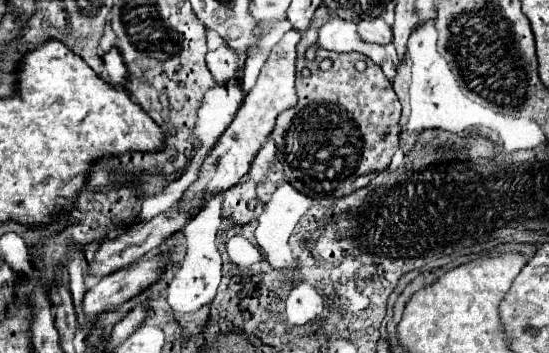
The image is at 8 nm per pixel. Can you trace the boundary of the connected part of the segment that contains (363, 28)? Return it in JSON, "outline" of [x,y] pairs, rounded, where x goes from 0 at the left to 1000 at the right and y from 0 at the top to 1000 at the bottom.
{"outline":[[[698,51],[658,57],[650,68],[650,91],[661,119],[679,119],[679,125],[709,125],[716,108],[712,79],[698,62]]]}

